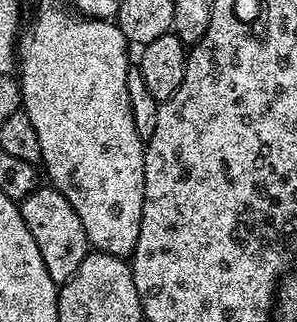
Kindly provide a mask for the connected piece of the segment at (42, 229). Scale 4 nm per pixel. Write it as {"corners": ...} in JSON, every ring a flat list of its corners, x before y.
{"corners":[[39,186,32,194,28,194,28,198,20,201,20,207,52,282,59,286,68,283,72,274,80,270,80,262,84,262,86,253,92,248,84,230,84,222,80,222,80,214,72,210,72,202,68,202,68,198,64,198,64,194,60,194,53,186]]}

